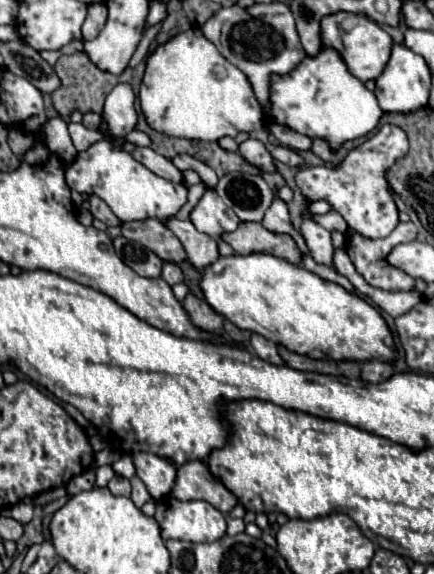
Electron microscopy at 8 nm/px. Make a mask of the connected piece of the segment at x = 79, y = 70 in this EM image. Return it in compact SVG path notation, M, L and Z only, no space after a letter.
M76 52L72 56L60 56L58 62L56 62L56 74L60 78L60 88L56 92L50 94L52 98L52 104L56 108L56 112L64 118L64 116L70 116L74 110L86 114L86 112L96 112L96 114L102 114L102 106L104 106L104 98L106 94L118 84L118 82L128 82L132 86L136 86L136 70L128 68L122 72L122 76L114 76L114 74L108 74L104 70L100 70L98 66L92 64L92 60L88 58L86 52Z

